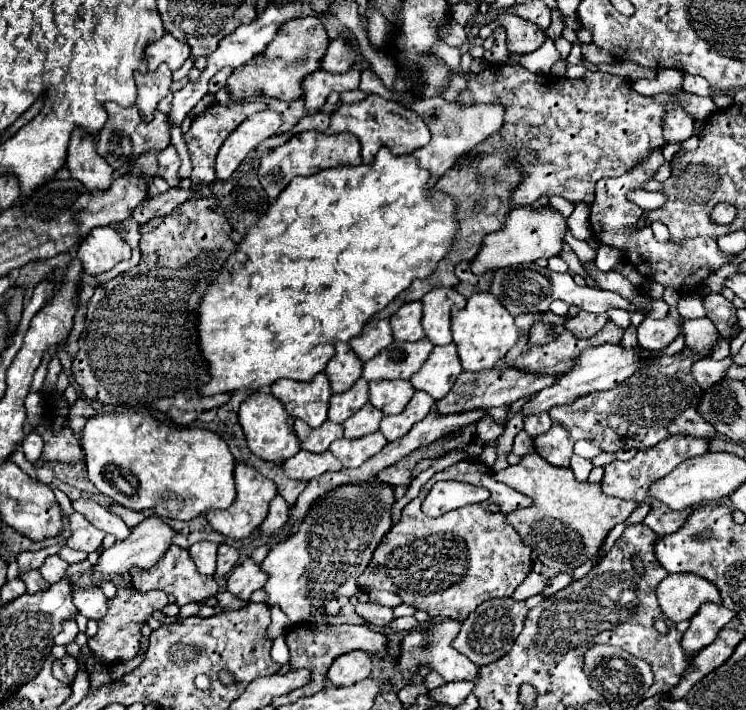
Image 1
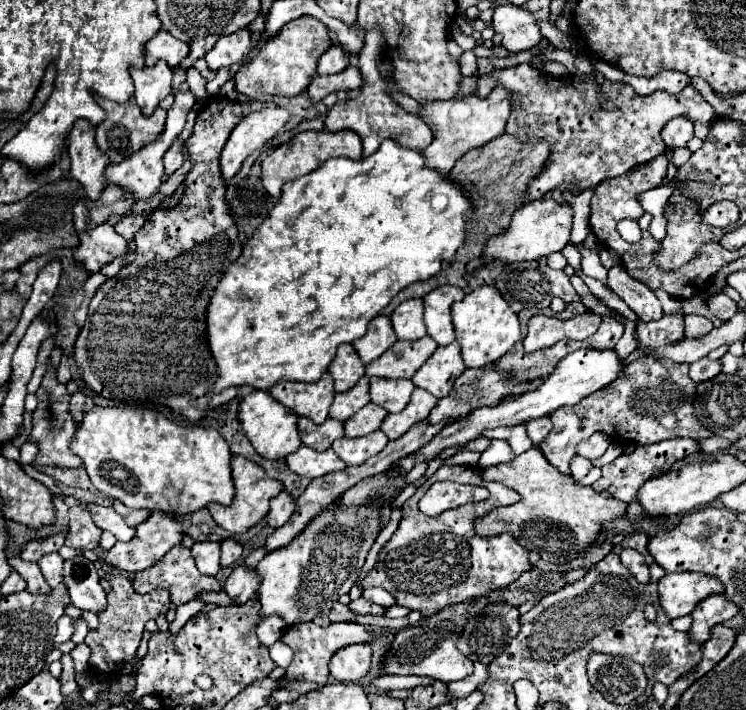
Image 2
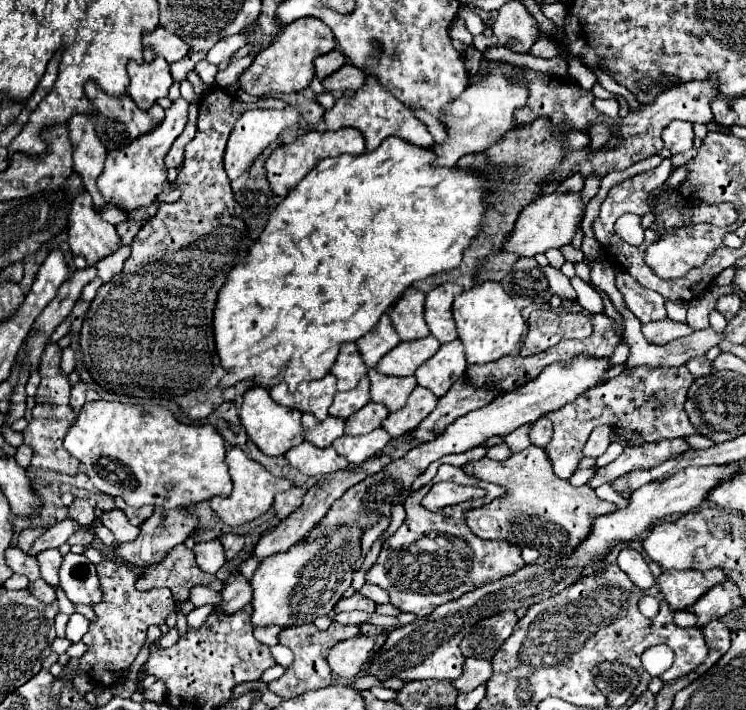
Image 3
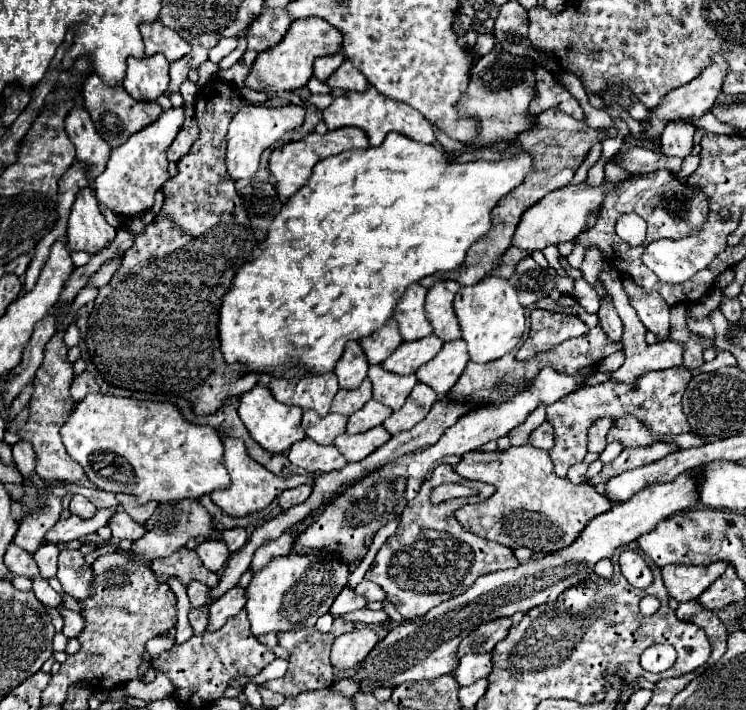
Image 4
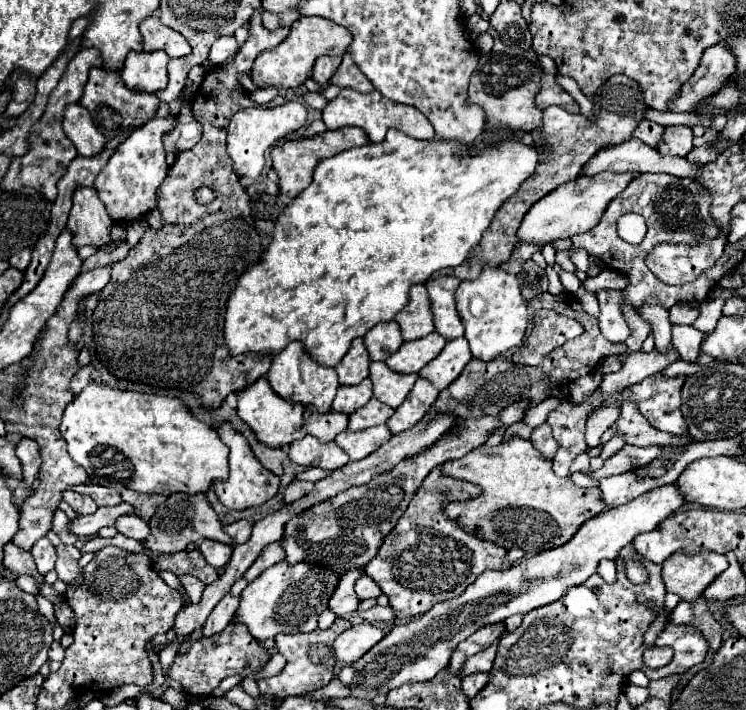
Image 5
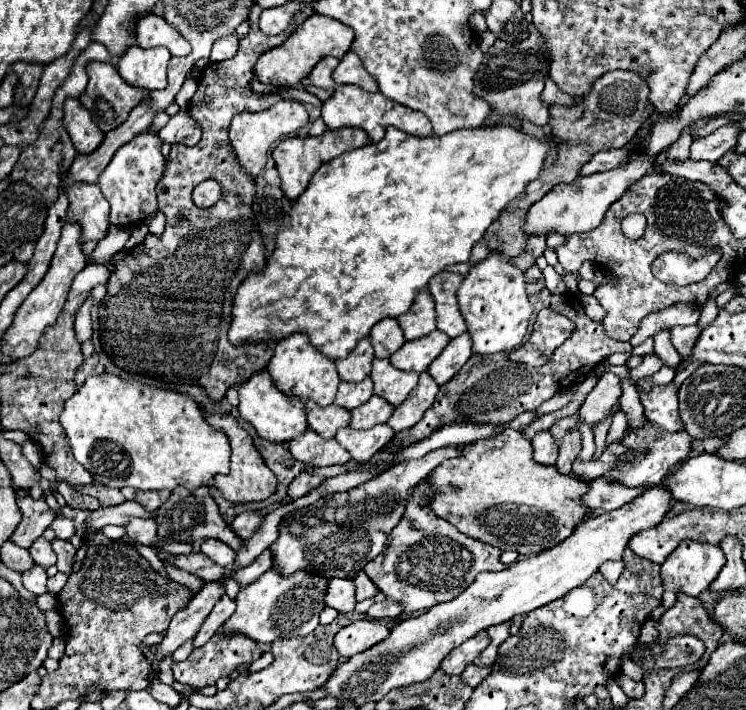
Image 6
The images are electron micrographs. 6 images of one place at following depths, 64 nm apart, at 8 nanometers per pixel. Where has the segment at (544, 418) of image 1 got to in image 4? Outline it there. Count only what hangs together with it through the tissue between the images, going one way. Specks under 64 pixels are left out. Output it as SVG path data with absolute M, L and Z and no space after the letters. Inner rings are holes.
M548 422L540 424L532 434L530 434L530 444L534 448L540 448L540 450L546 450L550 452L552 444L554 444L554 438L552 438L552 426Z

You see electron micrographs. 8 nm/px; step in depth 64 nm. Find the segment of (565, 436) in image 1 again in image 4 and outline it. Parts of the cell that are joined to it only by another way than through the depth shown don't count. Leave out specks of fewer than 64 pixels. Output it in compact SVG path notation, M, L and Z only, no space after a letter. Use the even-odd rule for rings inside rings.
M670 368L660 372L648 372L636 380L636 384L616 384L616 382L604 382L596 384L592 388L578 388L572 392L572 396L564 396L564 400L558 400L556 404L550 404L546 408L548 422L554 426L554 442L556 446L550 450L550 458L554 462L554 474L566 476L568 468L576 464L578 460L584 460L584 448L586 448L586 432L590 424L602 416L610 418L622 418L624 414L634 414L638 420L642 420L652 434L682 434L690 432L688 420L682 412L682 394L690 382L690 372L684 368Z

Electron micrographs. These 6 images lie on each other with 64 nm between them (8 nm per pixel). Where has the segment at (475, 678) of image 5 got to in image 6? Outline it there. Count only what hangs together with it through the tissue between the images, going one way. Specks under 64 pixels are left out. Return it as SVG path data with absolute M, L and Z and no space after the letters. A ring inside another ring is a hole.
M468 664L468 668L462 672L462 680L474 688L474 686L478 686L478 684L480 684L480 682L490 674L490 672L492 672L492 668L490 668L490 666L488 666L488 668L484 668L484 666Z

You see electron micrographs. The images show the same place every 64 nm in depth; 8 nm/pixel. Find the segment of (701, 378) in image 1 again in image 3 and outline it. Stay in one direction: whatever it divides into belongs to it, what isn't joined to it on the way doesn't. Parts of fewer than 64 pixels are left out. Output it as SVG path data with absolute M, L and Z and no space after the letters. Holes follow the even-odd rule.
M696 356L696 358L688 360L688 366L686 366L686 368L690 370L690 374L692 374L694 378L698 378L698 376L706 376L706 374L712 372L712 362L706 360L704 356Z

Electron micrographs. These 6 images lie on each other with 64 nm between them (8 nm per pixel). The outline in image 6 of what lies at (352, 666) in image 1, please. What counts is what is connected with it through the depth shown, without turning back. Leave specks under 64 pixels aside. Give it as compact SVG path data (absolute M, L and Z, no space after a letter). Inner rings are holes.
M358 618L346 628L342 628L336 638L334 646L342 658L350 658L358 652L372 648L374 644L382 642L390 634L388 626L376 618Z

